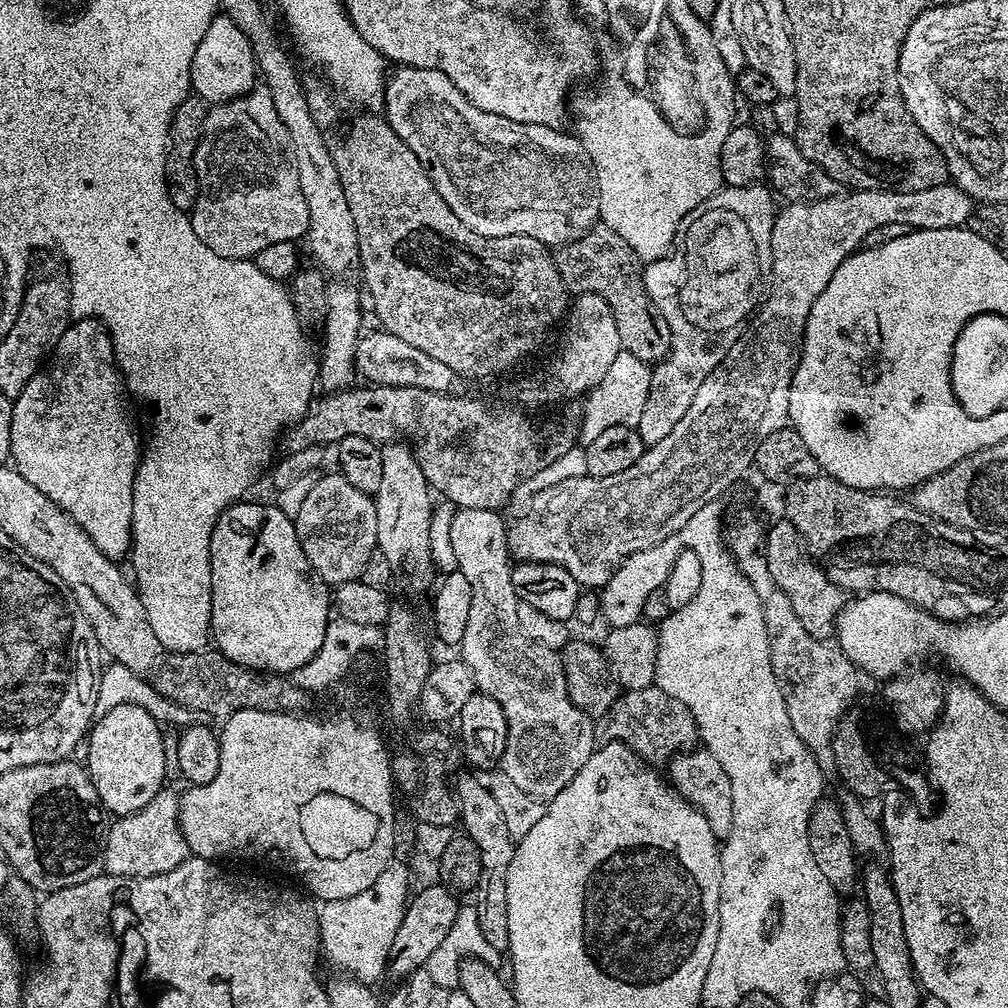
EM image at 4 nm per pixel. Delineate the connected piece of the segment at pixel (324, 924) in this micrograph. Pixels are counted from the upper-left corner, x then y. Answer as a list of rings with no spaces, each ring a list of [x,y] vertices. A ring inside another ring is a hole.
[[[373,888],[348,896],[345,900],[329,900],[318,908],[318,940],[325,952],[344,972],[349,972],[361,985],[371,985],[371,980],[386,972],[390,960],[392,939],[404,917],[409,894],[388,896],[388,888],[380,888],[376,896]]]

